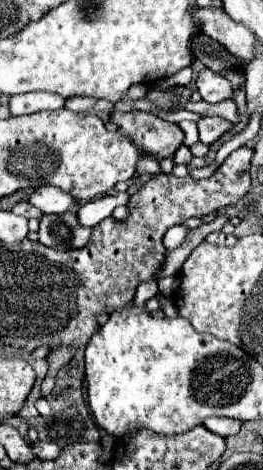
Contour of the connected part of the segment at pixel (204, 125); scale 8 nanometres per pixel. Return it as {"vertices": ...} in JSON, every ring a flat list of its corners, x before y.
{"vertices":[[200,118,198,120,198,132,200,132,200,142,202,144,212,144,218,140,224,132,228,132,232,124,224,118]]}

